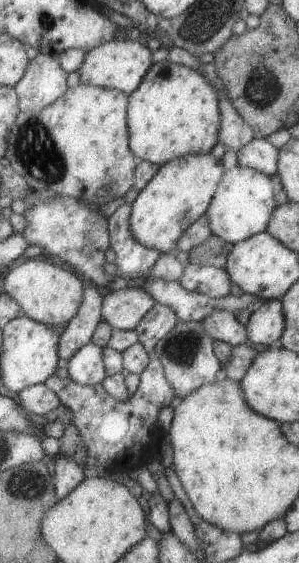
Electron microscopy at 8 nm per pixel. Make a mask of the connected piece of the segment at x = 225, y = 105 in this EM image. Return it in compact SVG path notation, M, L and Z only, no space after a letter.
M218 93L220 130L218 133L218 141L221 142L225 150L233 150L236 152L242 145L254 138L253 130L250 125L232 108L231 102Z

